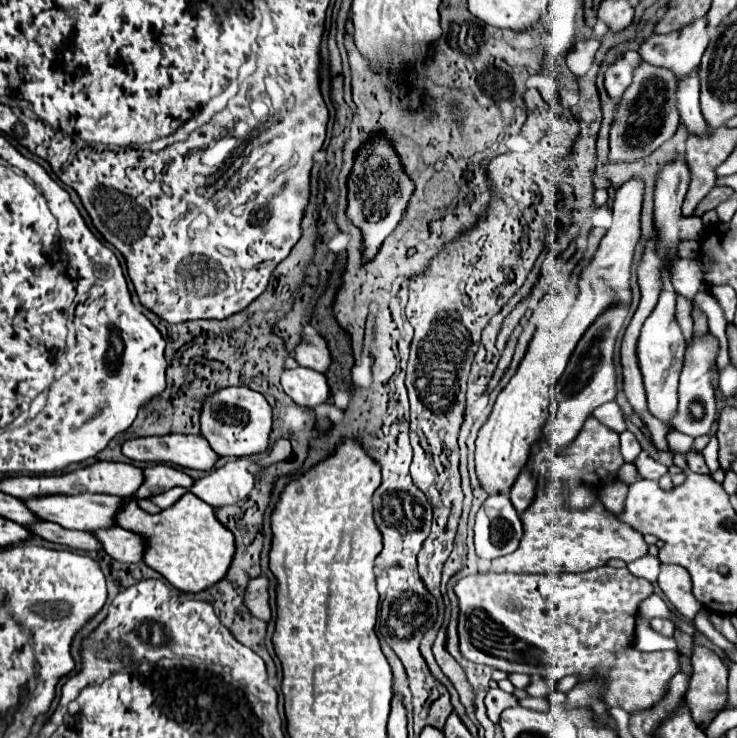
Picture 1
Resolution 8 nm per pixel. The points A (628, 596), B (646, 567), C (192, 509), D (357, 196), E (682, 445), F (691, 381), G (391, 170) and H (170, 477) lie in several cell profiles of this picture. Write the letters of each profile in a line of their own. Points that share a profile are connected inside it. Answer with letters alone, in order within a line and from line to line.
A
B
C
D G
E
F
H

